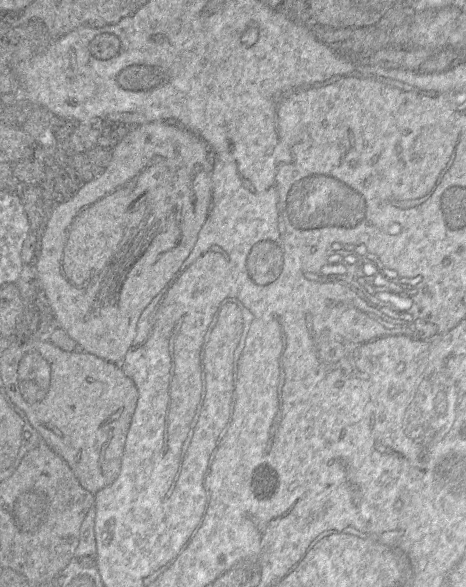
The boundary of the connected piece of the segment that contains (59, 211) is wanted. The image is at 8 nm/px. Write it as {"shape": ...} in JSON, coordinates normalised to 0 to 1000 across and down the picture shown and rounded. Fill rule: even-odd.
{"shape":[[[324,208],[283,215],[264,237],[238,256],[238,273],[230,286],[208,303],[176,313],[157,336],[122,348],[107,359],[82,407],[82,431],[71,453],[88,492],[116,530],[124,555],[165,583],[172,596],[232,617],[260,620],[288,581],[303,535],[384,462],[444,375],[455,346],[455,291],[453,257],[446,247],[414,225],[373,208]]]}

